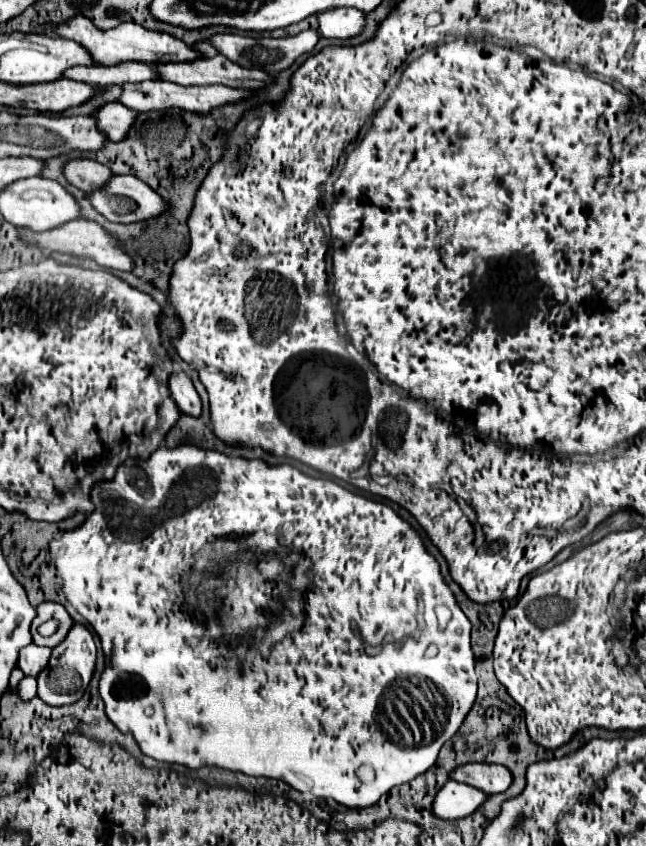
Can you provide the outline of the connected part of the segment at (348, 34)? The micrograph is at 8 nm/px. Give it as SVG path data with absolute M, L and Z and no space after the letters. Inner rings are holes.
M334 8L318 14L320 34L324 38L348 40L358 36L366 26L366 14L354 8Z

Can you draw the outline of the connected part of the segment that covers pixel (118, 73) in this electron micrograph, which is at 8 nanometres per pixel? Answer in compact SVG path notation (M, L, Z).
M124 62L120 66L76 66L66 70L66 78L80 80L96 86L124 86L128 82L144 82L144 80L160 80L158 70L154 66Z

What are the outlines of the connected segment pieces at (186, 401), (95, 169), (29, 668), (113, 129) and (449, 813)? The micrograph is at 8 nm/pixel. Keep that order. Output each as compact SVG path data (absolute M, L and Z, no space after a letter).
M176 372L170 376L170 392L172 392L172 398L178 402L182 412L186 412L194 418L200 418L202 400L200 400L198 392L194 390L192 380L184 372Z
M72 160L64 168L64 176L72 186L84 192L94 192L110 182L112 172L94 160Z
M30 644L30 646L26 646L26 650L22 650L22 654L18 658L18 668L26 676L38 676L46 668L46 662L48 662L50 654L52 654L50 648Z
M114 102L114 104L106 104L104 108L100 108L100 112L96 112L94 118L98 120L100 130L104 130L112 142L120 142L136 124L138 112L134 112L132 108L126 108L120 102Z
M450 780L434 798L432 810L442 820L458 820L458 818L466 818L474 810L478 810L478 806L482 806L482 802L486 802L486 798L488 796L482 790L476 790L472 786L464 786L464 784Z

